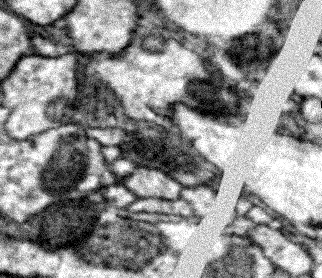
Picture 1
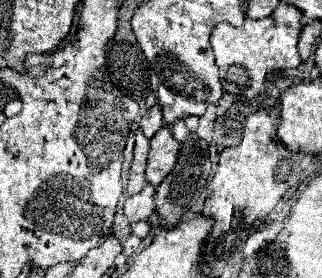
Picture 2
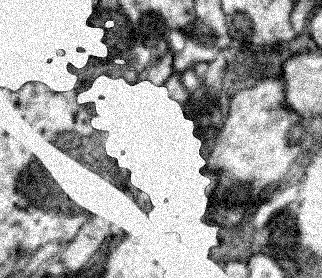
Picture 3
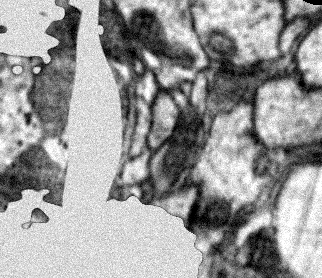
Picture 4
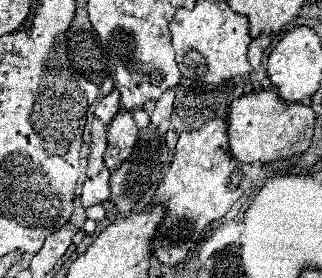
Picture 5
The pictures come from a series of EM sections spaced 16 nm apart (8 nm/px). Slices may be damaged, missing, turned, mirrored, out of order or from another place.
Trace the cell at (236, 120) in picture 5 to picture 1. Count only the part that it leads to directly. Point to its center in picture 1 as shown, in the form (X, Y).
(105, 19)

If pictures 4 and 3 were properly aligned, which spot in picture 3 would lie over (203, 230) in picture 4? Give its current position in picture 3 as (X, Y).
(221, 214)

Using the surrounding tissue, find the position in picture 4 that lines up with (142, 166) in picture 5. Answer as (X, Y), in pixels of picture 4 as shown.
(179, 148)

